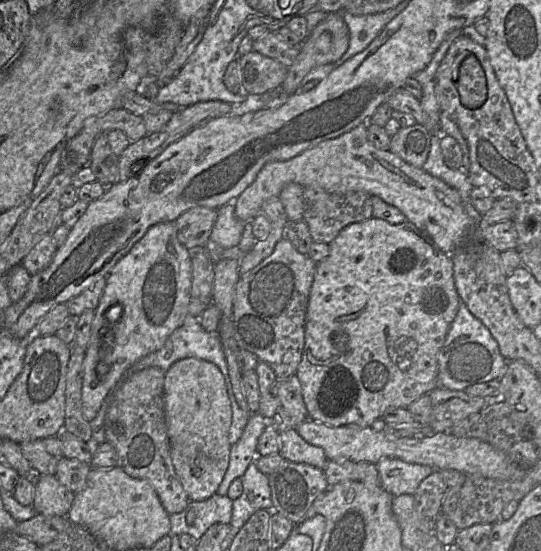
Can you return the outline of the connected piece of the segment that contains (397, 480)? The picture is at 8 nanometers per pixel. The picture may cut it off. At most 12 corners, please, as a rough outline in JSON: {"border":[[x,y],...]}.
{"border":[[397,458],[376,463],[381,486],[393,497],[414,495],[434,469]]}

